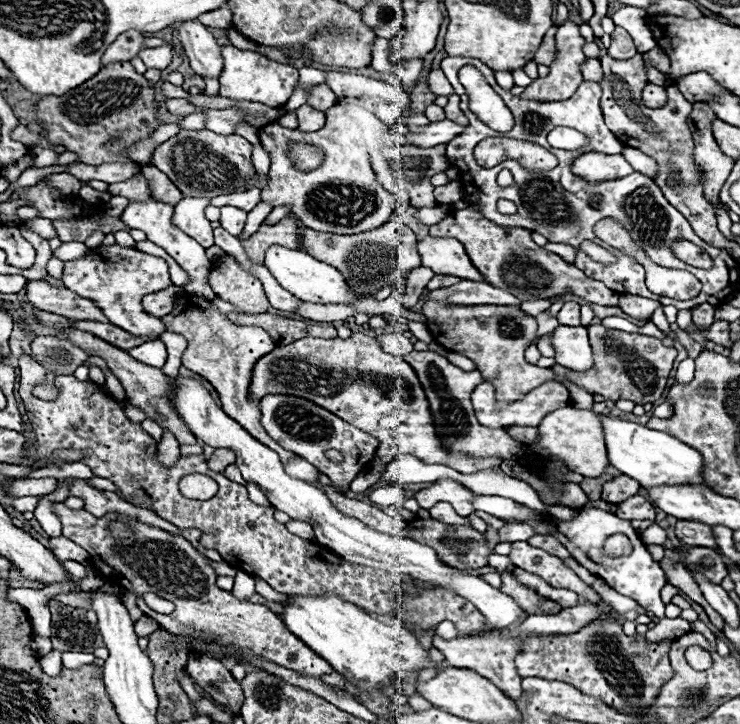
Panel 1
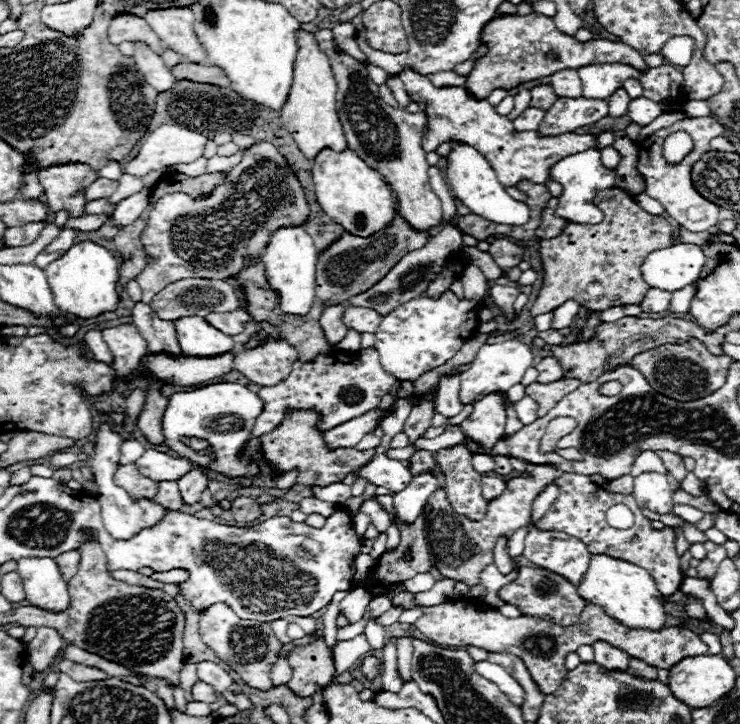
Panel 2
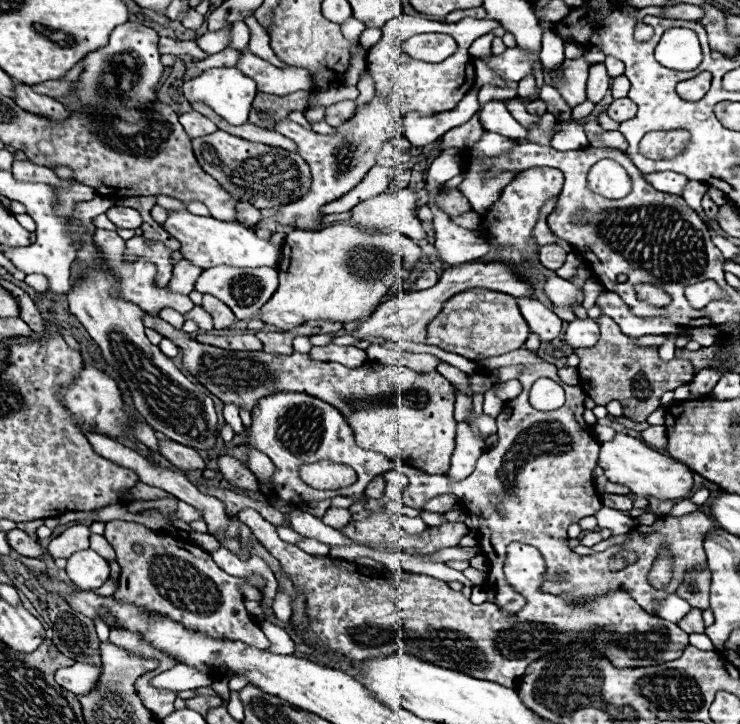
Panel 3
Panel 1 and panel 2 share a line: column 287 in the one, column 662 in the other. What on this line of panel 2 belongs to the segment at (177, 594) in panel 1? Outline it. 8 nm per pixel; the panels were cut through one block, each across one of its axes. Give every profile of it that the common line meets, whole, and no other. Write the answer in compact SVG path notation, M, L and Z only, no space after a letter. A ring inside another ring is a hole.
M404 590L392 598L392 606L400 606L402 610L420 608L422 616L414 626L431 642L443 647L473 645L488 652L514 654L524 660L526 668L532 674L532 680L538 684L538 688L544 694L552 694L554 690L558 690L560 682L568 674L568 670L564 668L564 658L568 652L576 650L580 644L594 644L596 640L606 640L612 646L624 650L628 656L640 658L646 664L652 664L656 668L670 668L686 656L698 656L698 654L708 652L708 646L692 630L678 628L678 626L664 626L660 632L652 632L644 628L628 628L620 624L618 620L612 620L604 612L604 608L596 604L588 604L588 608L584 608L578 624L564 628L564 626L558 626L554 622L536 618L536 616L506 618L500 612L482 612L476 604L464 604L464 602L448 602L448 604L438 604L430 608L418 606L414 596L416 594Z

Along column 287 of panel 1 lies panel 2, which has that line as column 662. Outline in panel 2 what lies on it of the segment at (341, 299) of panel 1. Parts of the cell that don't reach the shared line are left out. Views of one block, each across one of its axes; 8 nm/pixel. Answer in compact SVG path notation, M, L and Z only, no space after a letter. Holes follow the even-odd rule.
M678 242L650 252L642 264L642 276L652 288L674 292L696 282L704 264L706 256L700 246Z

